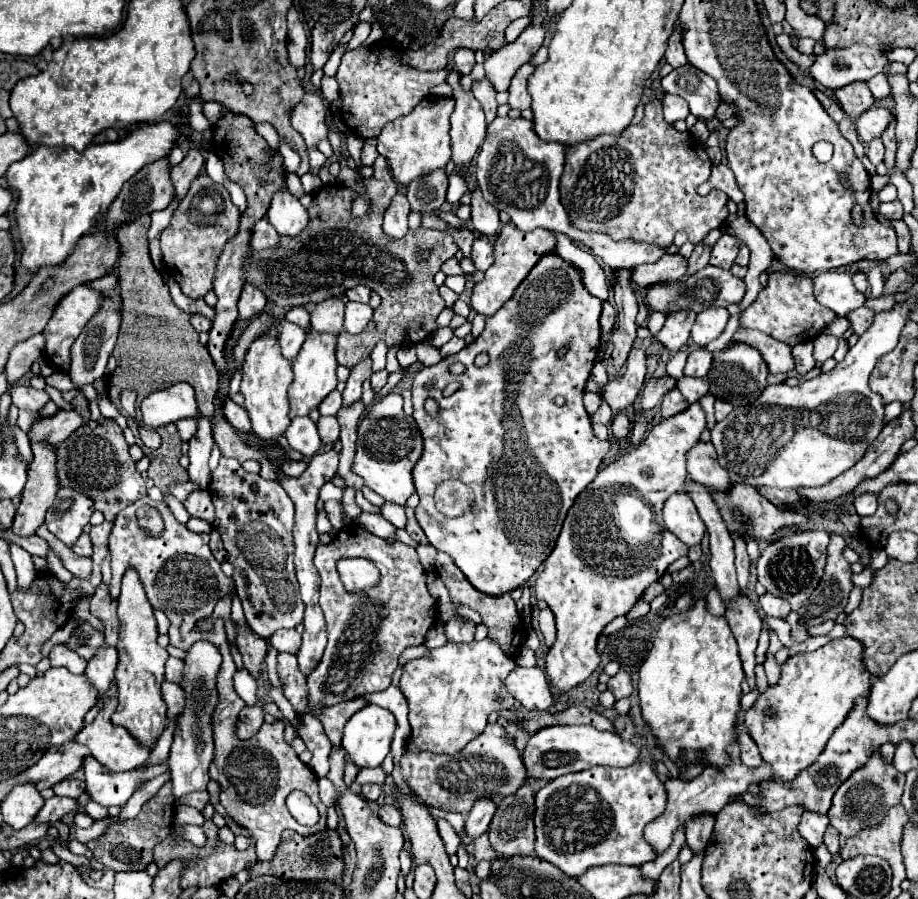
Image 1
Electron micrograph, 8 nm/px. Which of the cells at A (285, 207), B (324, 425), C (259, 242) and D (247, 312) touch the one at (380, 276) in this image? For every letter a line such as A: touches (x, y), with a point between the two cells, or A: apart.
A: touches (302, 230)
B: apart
C: touches (267, 248)
D: touches (258, 289)

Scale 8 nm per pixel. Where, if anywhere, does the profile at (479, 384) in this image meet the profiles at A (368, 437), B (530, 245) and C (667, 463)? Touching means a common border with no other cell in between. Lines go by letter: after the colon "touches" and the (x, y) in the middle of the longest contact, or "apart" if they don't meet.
A: touches (420, 454)
B: touches (520, 284)
C: touches (567, 513)

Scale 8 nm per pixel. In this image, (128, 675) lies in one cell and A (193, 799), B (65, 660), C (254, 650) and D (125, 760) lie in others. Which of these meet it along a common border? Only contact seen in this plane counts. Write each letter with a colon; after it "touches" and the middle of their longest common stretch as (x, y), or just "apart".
A: apart
B: apart
C: apart
D: touches (121, 725)

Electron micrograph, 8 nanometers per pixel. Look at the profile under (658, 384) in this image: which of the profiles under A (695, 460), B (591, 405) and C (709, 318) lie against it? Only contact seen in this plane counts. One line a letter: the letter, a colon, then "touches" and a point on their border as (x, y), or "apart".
A: apart
B: apart
C: apart

